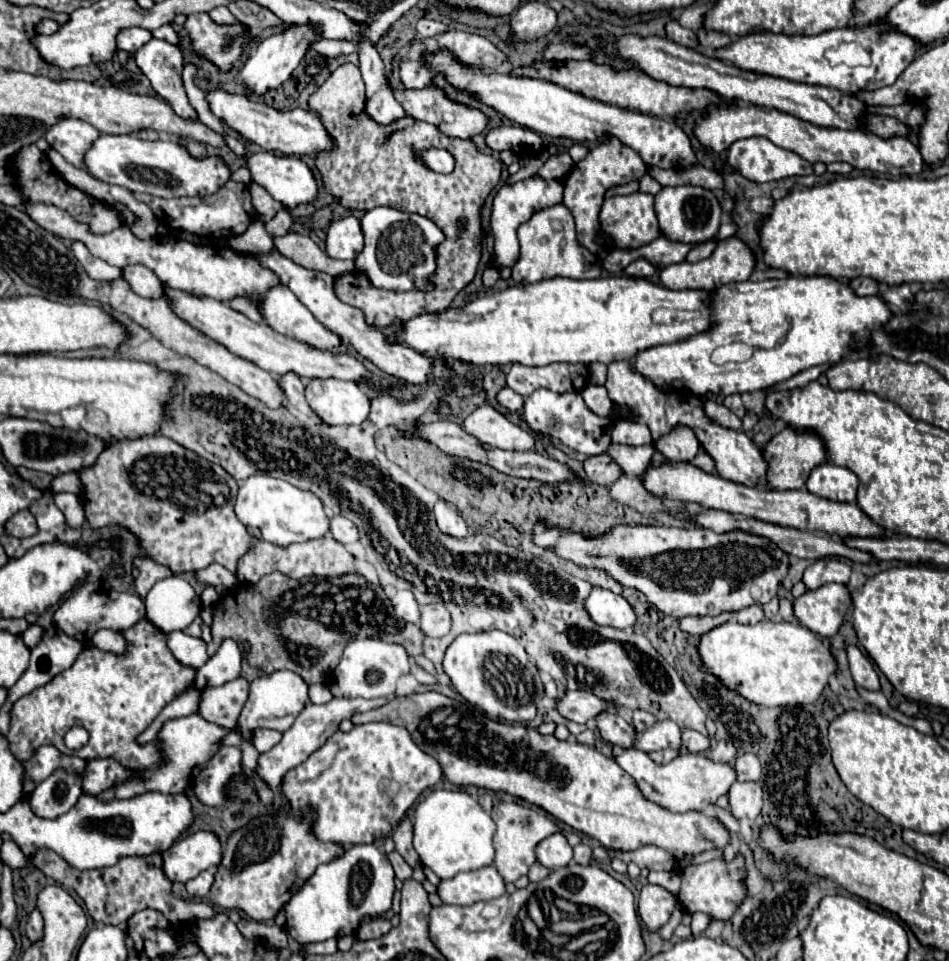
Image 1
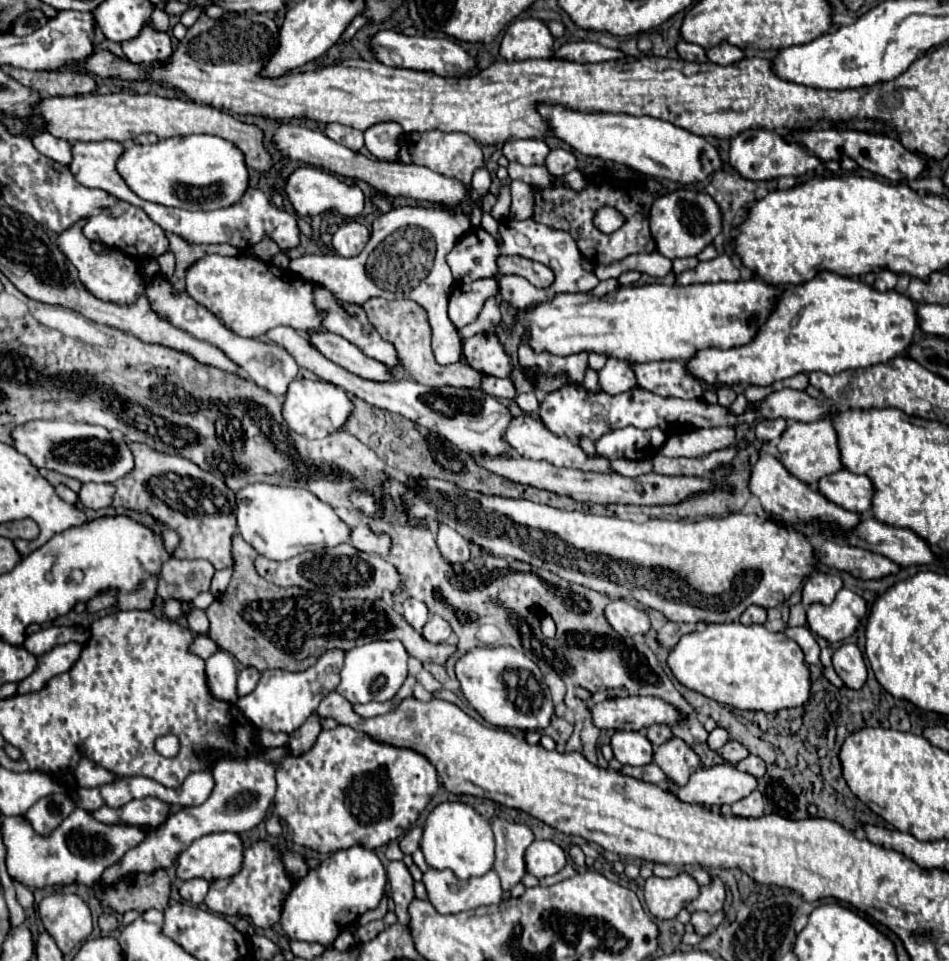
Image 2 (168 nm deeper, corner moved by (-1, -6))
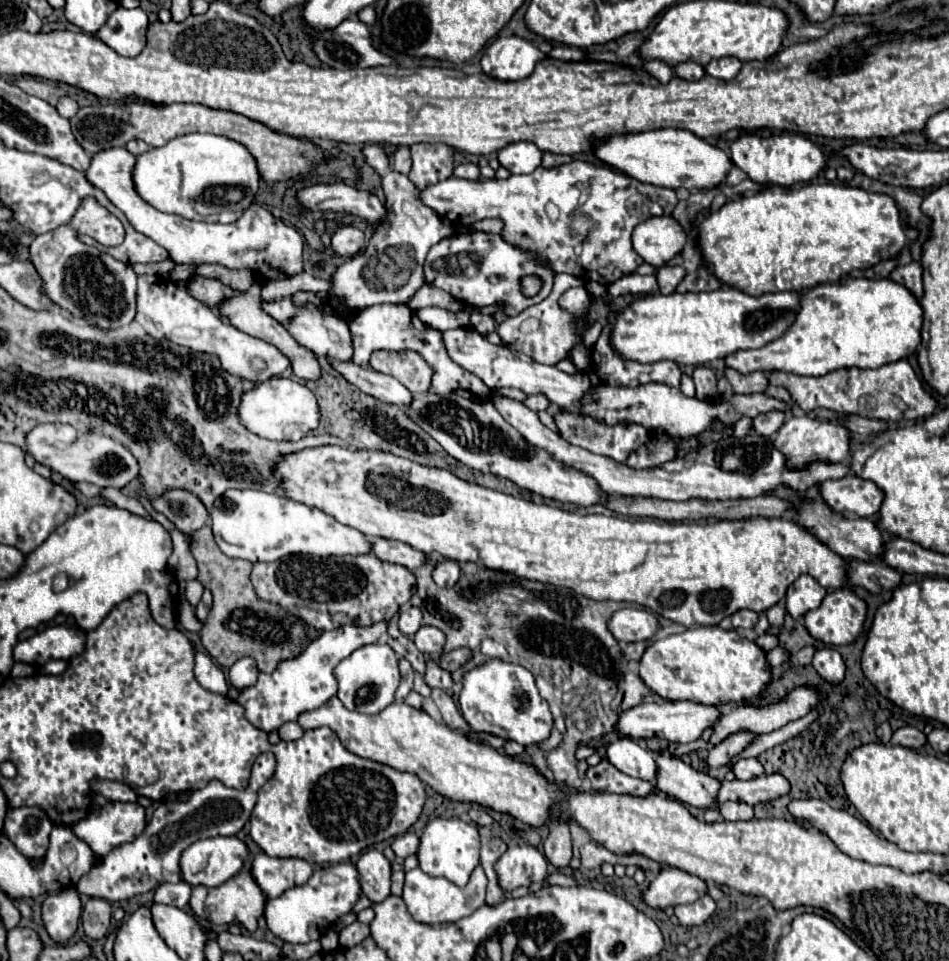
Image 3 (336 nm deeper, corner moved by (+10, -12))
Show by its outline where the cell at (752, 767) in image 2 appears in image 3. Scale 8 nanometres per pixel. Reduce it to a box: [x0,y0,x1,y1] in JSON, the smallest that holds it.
[733,758,763,780]

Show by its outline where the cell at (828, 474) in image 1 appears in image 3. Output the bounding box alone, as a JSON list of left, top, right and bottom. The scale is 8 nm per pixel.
[819,476,883,518]

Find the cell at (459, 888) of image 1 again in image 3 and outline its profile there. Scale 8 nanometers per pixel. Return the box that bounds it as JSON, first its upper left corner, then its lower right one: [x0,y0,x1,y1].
[403,866,487,924]

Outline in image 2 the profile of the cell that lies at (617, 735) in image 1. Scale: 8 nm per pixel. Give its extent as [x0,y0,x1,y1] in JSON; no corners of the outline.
[610,732,654,766]

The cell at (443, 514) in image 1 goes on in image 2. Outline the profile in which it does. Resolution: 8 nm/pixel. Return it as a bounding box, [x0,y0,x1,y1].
[436,524,470,566]

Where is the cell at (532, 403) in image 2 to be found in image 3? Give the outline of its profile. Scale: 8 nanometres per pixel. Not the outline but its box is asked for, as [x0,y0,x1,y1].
[523,394,549,412]

